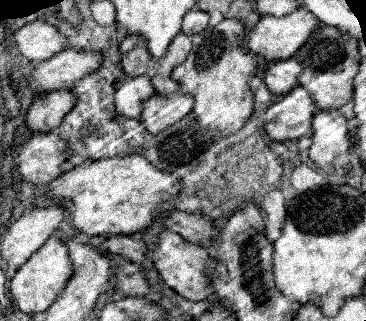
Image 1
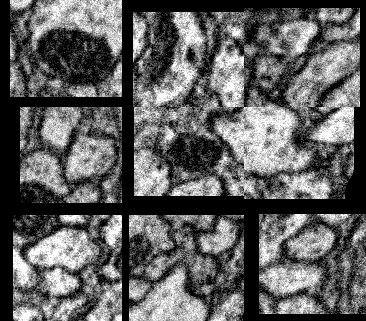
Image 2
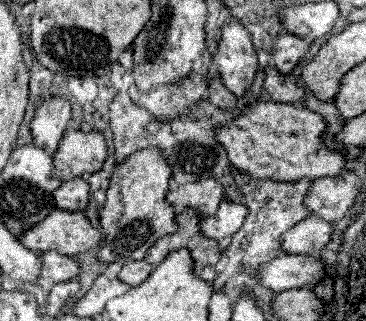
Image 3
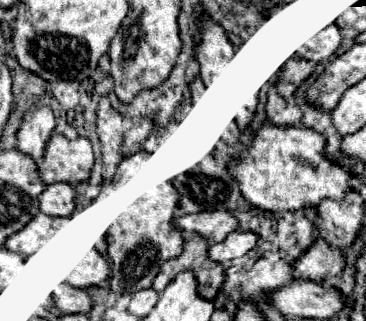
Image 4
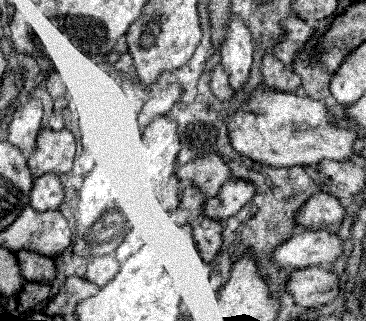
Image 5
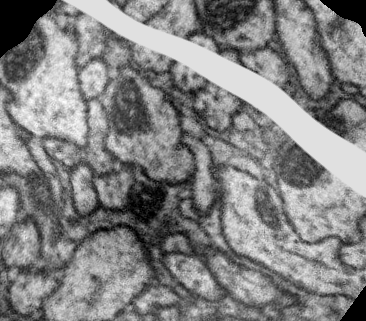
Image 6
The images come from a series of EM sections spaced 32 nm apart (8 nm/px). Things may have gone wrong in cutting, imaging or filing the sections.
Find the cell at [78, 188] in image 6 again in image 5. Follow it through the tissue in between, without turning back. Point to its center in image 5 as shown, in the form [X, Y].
[234, 196]

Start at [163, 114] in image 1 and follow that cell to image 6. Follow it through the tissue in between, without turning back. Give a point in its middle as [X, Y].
[112, 192]

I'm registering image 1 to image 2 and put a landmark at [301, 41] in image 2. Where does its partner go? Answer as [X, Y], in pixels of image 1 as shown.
[106, 320]

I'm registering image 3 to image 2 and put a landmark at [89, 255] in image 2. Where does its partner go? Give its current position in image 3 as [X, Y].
[83, 238]

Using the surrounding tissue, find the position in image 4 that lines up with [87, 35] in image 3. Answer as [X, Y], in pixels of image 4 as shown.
[67, 39]

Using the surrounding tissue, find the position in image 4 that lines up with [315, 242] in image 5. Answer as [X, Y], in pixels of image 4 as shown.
[323, 294]

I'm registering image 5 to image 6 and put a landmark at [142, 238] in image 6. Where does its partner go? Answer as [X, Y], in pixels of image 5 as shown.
[233, 121]

